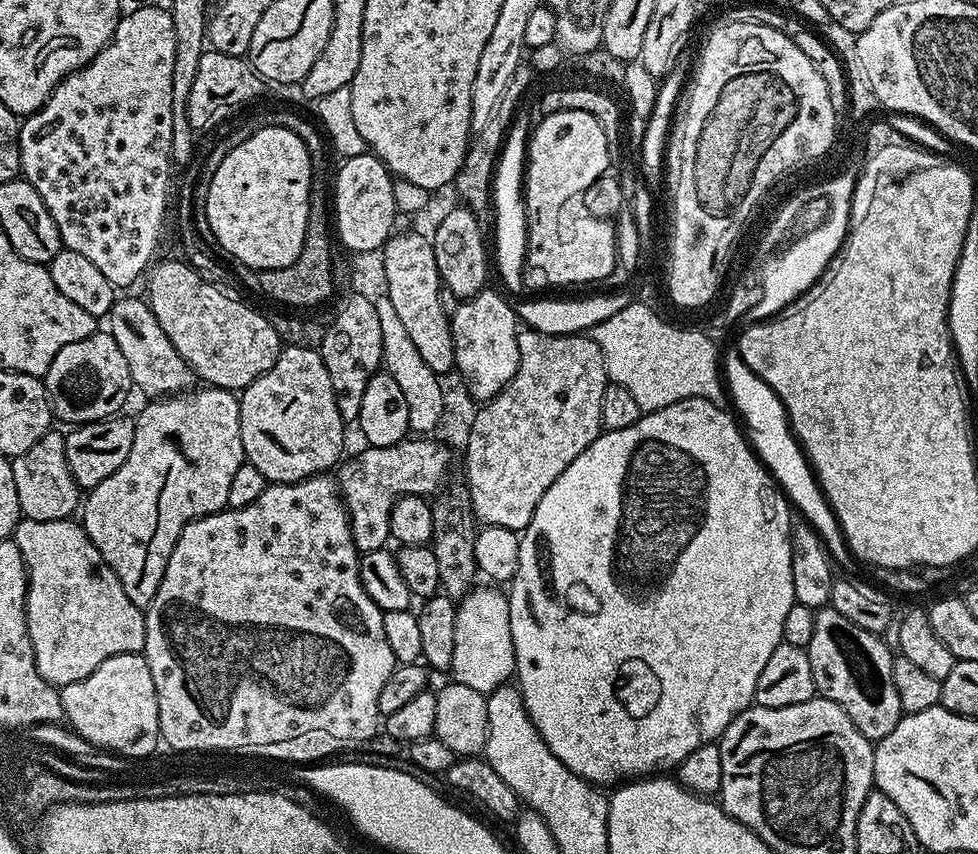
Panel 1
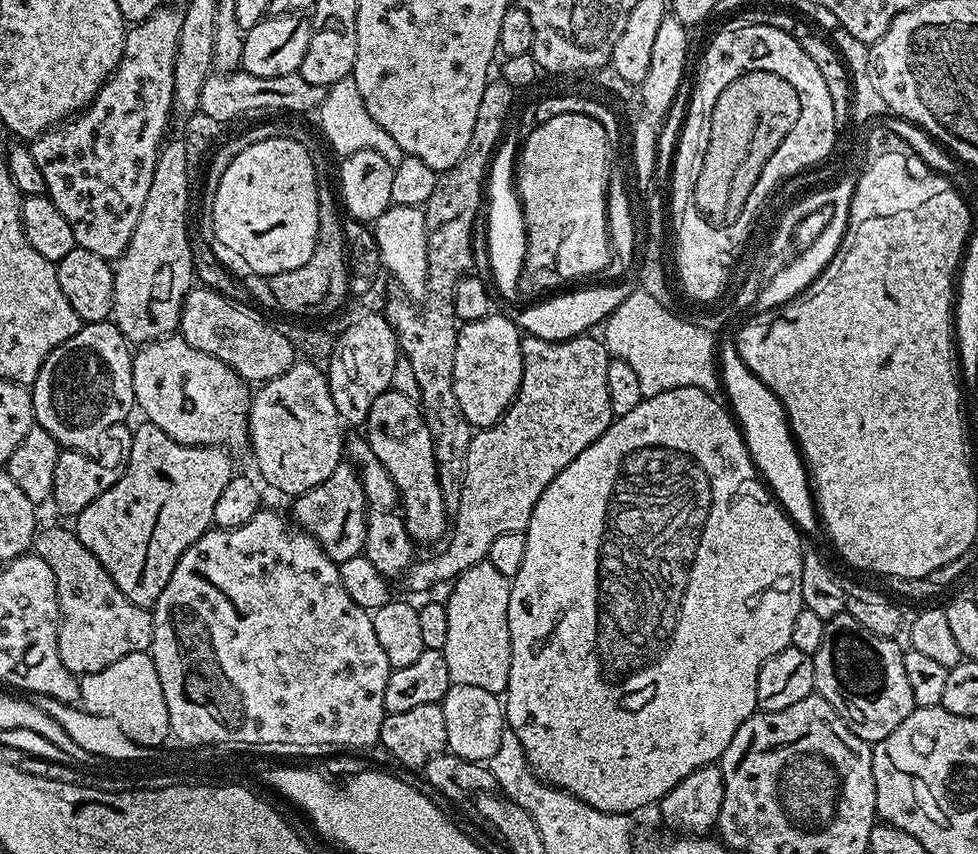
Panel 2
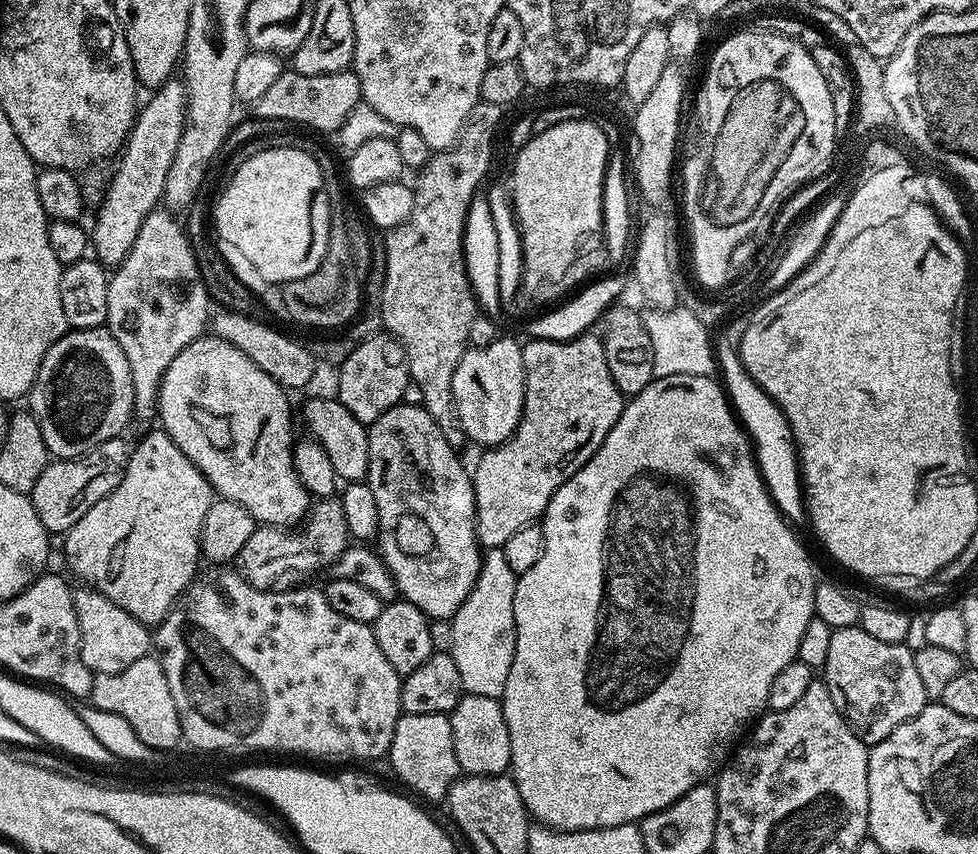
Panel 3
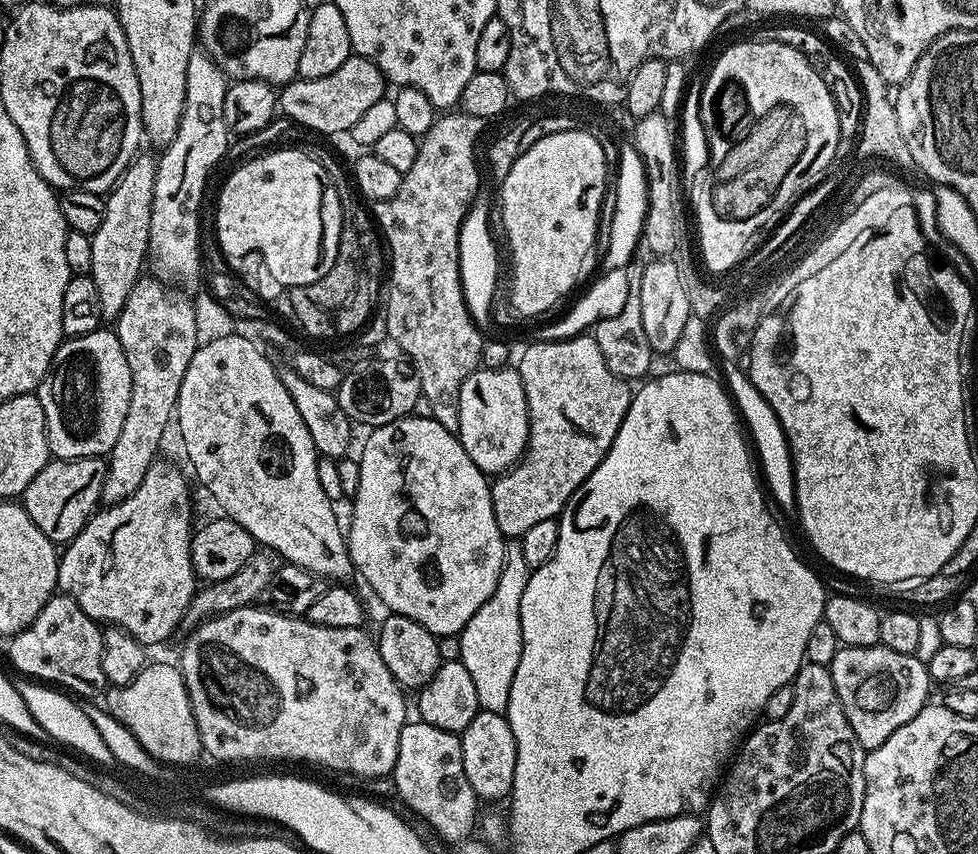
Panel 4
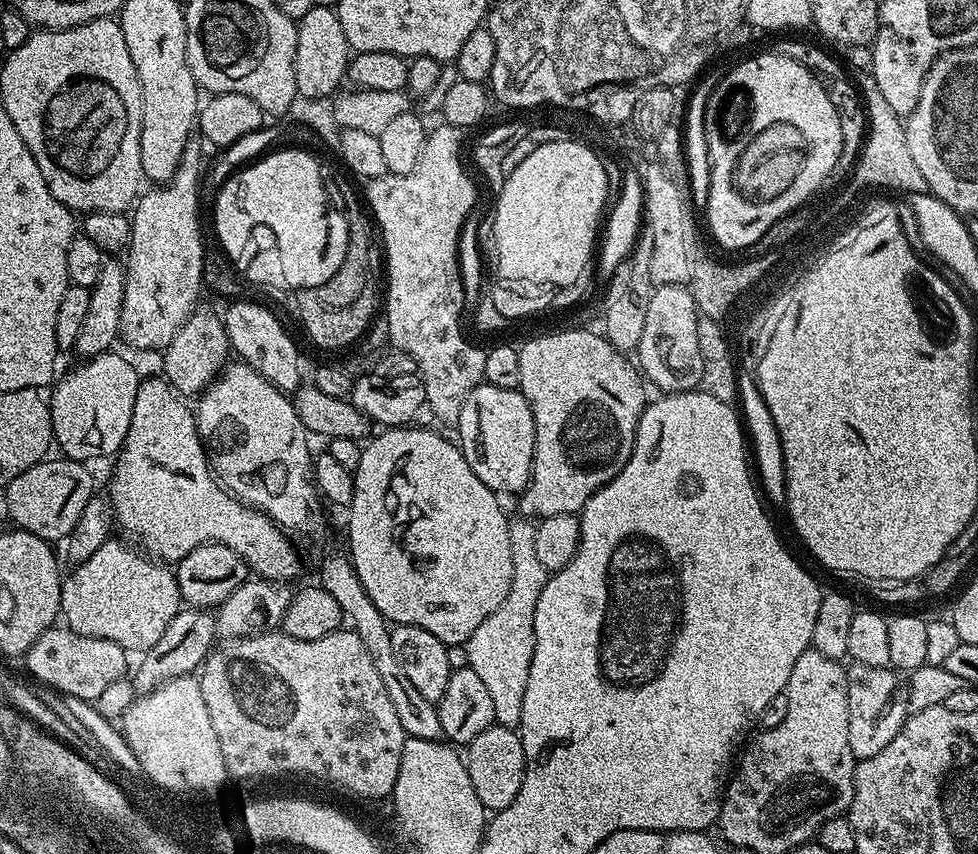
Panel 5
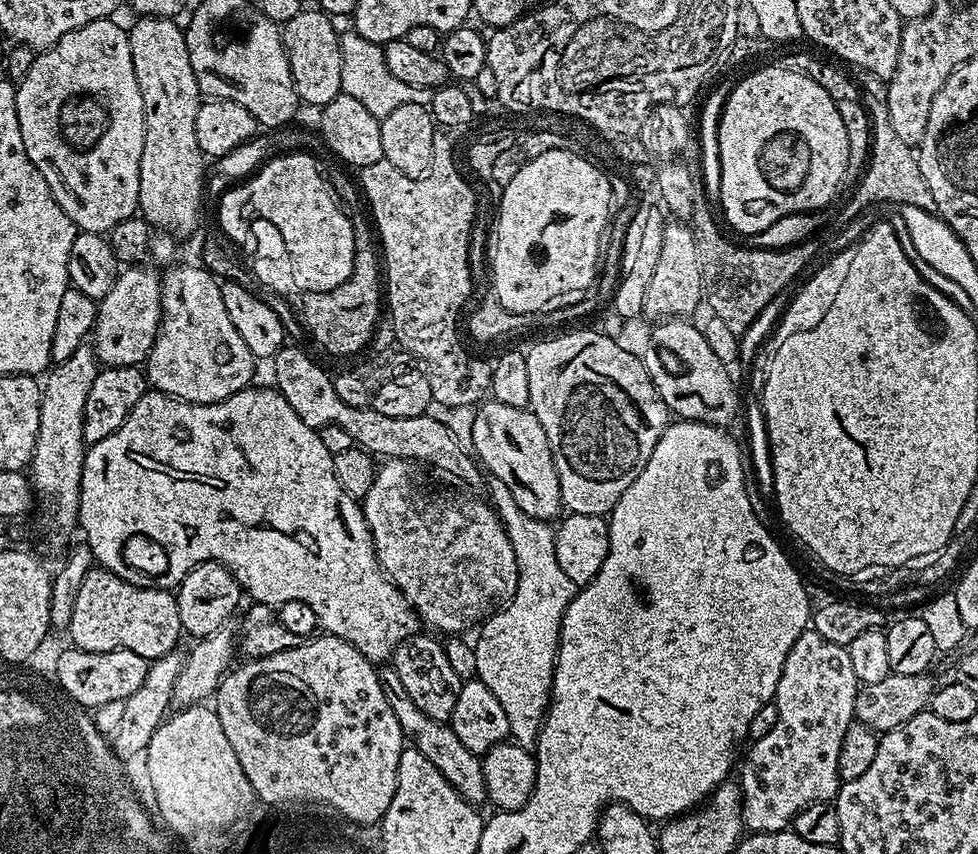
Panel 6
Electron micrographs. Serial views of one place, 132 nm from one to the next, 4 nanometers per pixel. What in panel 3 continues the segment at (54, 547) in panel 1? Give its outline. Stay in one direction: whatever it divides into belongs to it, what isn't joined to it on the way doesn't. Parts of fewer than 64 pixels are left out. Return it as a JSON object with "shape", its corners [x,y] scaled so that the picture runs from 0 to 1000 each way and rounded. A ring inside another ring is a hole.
{"shape":[[[89,686],[79,687],[75,692],[76,714],[80,719],[82,739],[82,765],[84,775],[99,792],[121,789],[129,780],[137,780],[141,770],[152,767],[157,759],[157,745],[152,732],[141,728],[137,719],[129,719],[125,710],[120,710],[100,691]]]}

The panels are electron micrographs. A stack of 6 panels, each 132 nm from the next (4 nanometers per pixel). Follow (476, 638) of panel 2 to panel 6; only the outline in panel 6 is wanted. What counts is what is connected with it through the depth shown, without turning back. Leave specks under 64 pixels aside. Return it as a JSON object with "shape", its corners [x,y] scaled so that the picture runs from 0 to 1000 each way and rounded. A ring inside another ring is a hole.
{"shape":[[[503,560],[498,563],[498,568],[498,584],[506,595],[511,615],[517,621],[517,630],[521,630],[521,639],[526,639],[526,653],[530,658],[530,686],[522,703],[490,732],[491,746],[485,749],[487,792],[498,803],[501,813],[509,817],[517,836],[517,845],[521,845],[520,863],[535,876],[544,878],[548,875],[552,851],[556,848],[556,836],[564,817],[564,790],[569,783],[569,762],[573,755],[573,730],[579,710],[589,699],[591,685],[583,681],[575,663],[571,663],[571,649],[566,649],[569,625],[565,615],[538,602],[538,597],[526,588],[526,578],[521,578],[517,564]]]}

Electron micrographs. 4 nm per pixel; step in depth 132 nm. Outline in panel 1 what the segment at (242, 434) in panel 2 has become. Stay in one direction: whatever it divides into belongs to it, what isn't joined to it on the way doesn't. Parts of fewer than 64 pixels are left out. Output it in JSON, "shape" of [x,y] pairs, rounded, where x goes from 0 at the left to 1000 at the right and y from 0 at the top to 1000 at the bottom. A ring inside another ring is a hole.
{"shape":[[[135,344],[124,345],[116,356],[112,367],[112,376],[115,375],[112,388],[117,400],[121,400],[121,410],[125,410],[125,416],[129,418],[129,429],[133,429],[136,451],[140,456],[144,454],[151,466],[179,464],[195,456],[197,453],[196,445],[198,446],[196,430],[189,424],[186,415],[182,415],[182,410],[178,410],[178,400],[174,400],[174,396],[170,396],[166,382],[162,382],[155,362],[151,359],[150,355],[146,350],[138,351],[137,348],[131,345]]]}

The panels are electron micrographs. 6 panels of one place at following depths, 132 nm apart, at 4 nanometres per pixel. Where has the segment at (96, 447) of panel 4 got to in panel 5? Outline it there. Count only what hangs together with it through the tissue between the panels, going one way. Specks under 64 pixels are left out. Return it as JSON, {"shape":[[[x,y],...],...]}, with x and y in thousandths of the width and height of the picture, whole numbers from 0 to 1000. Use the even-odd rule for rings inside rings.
{"shape":[[[116,410],[89,418],[79,431],[72,432],[65,441],[62,439],[52,456],[53,509],[69,537],[95,541],[101,534],[115,536],[127,522],[145,440],[121,413]]]}

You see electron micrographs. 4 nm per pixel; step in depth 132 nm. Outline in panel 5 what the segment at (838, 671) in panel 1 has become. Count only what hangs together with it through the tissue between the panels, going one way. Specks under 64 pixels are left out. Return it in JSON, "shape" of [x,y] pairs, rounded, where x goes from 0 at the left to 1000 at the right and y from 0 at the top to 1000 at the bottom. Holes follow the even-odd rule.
{"shape":[[[872,776],[867,789],[867,863],[876,891],[894,888],[898,878],[910,874],[930,837],[926,801],[919,786]]]}

